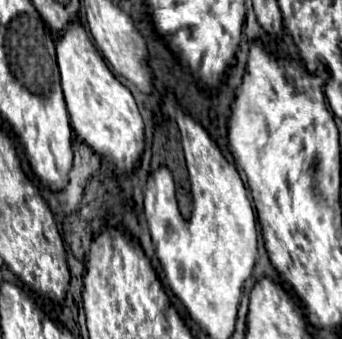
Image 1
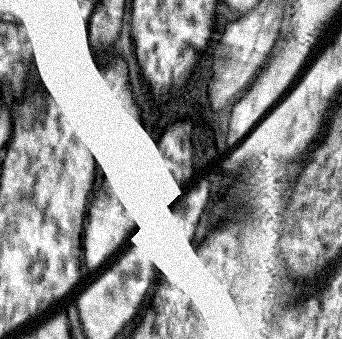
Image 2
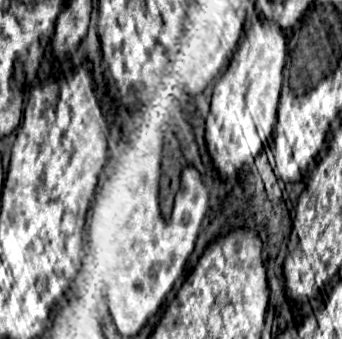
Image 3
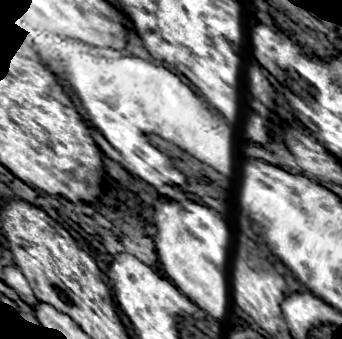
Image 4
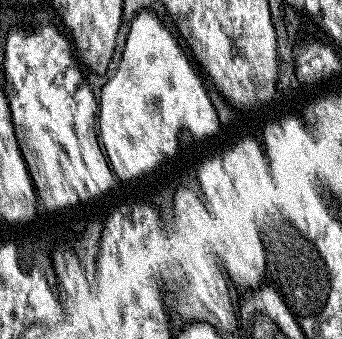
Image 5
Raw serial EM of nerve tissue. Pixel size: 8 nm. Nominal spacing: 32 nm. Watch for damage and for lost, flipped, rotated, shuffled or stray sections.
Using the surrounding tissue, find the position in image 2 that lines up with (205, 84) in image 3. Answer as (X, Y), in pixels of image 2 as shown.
(228, 103)

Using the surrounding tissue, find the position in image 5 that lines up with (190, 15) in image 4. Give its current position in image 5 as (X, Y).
(46, 116)

